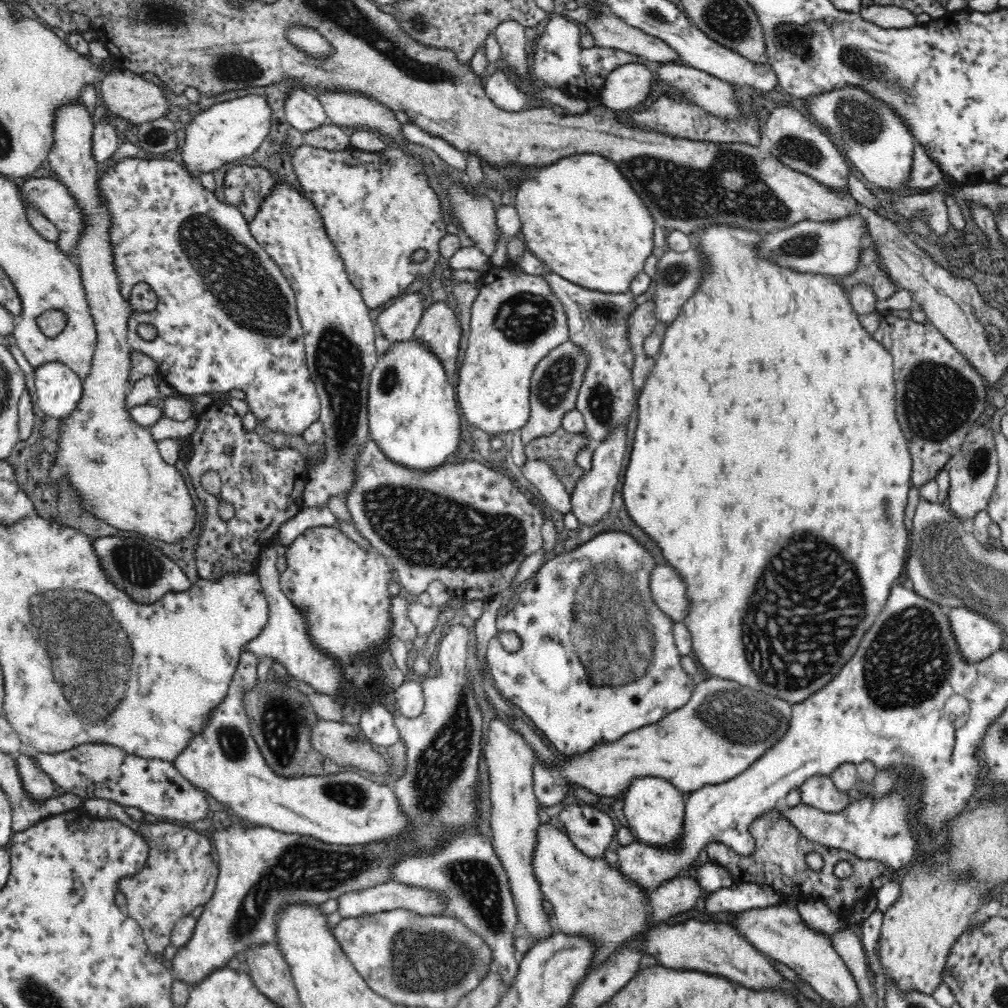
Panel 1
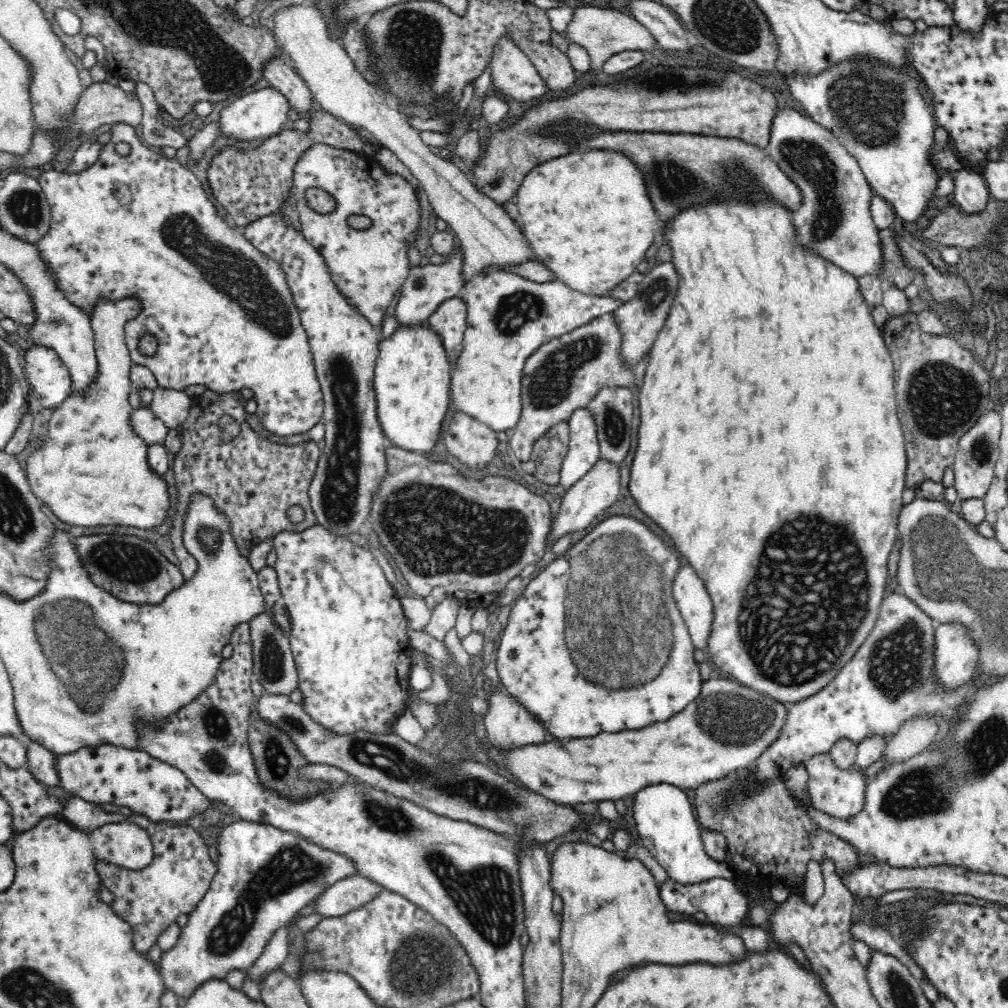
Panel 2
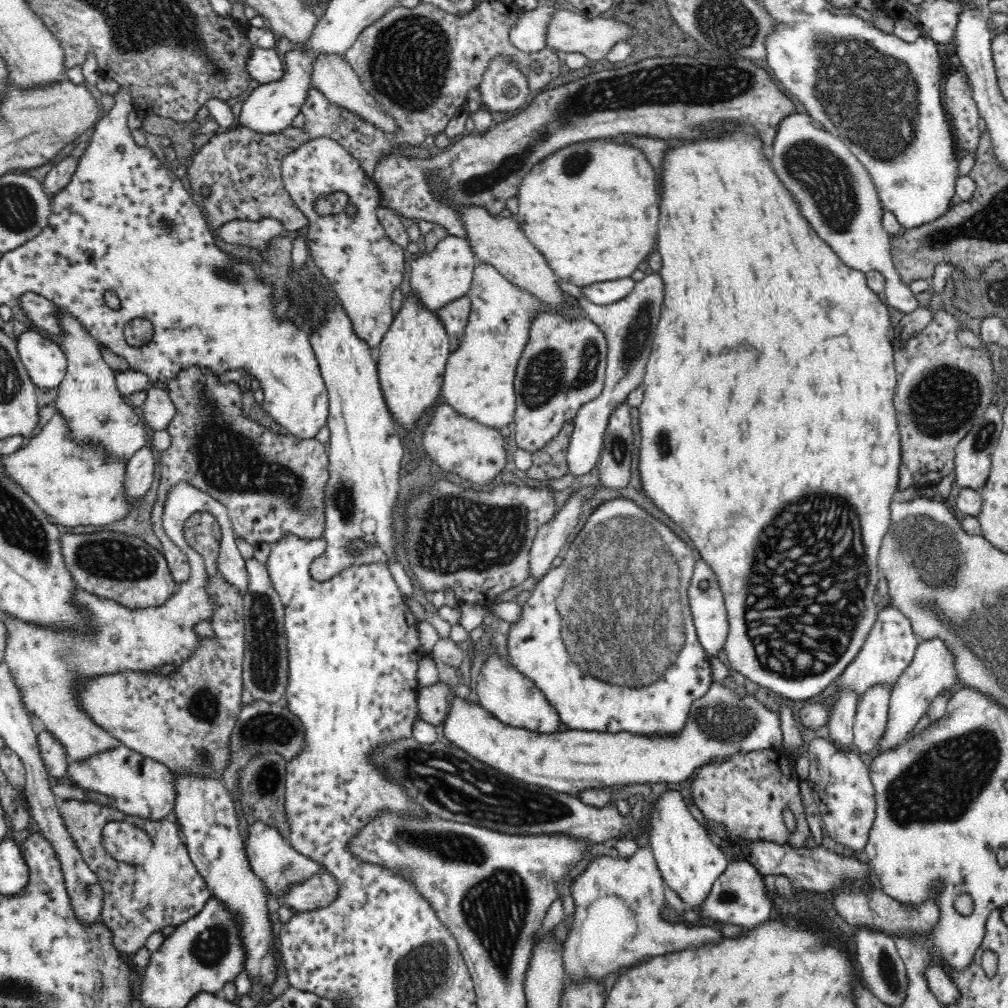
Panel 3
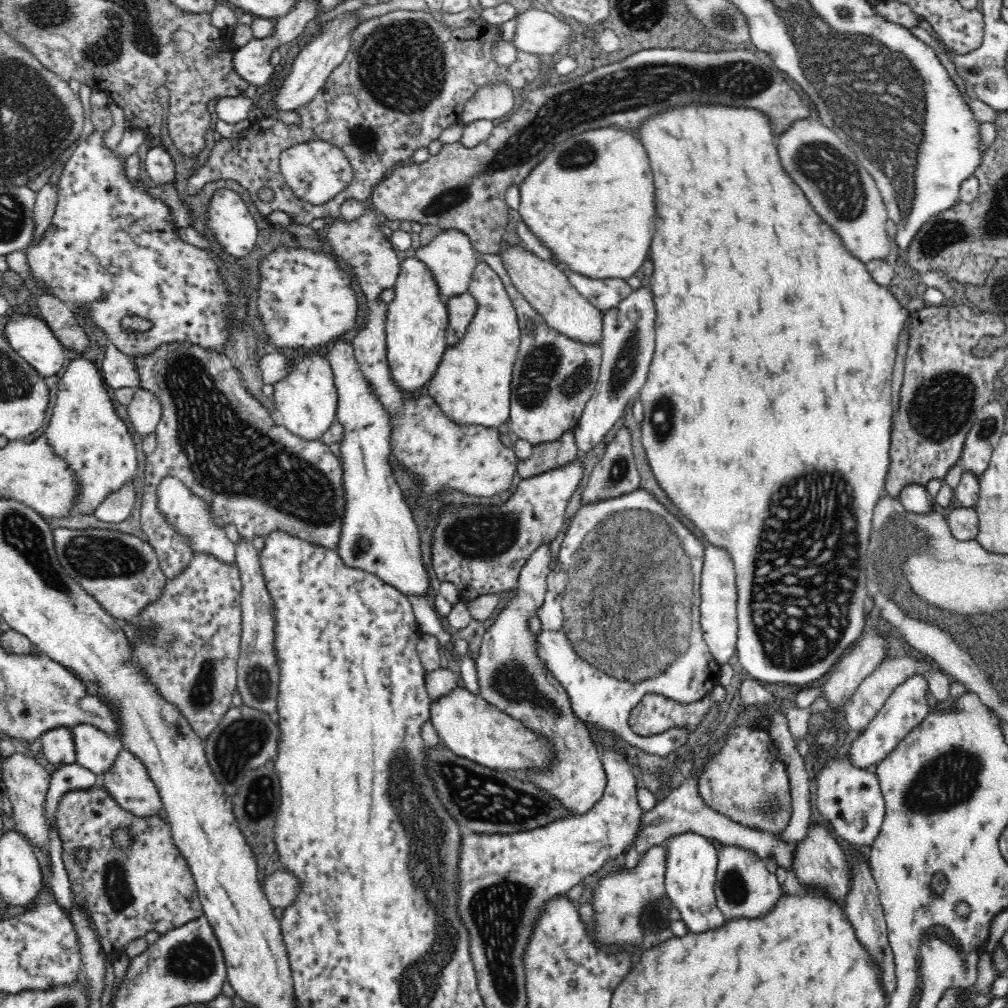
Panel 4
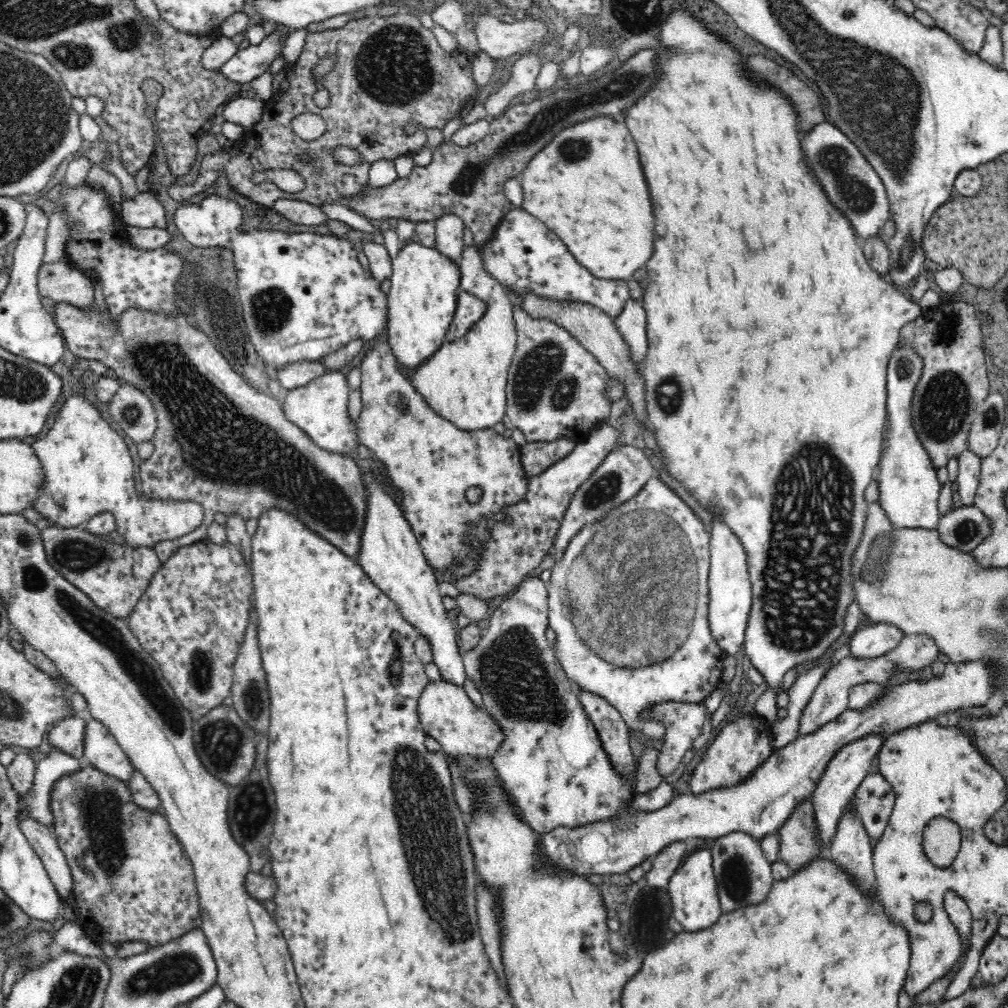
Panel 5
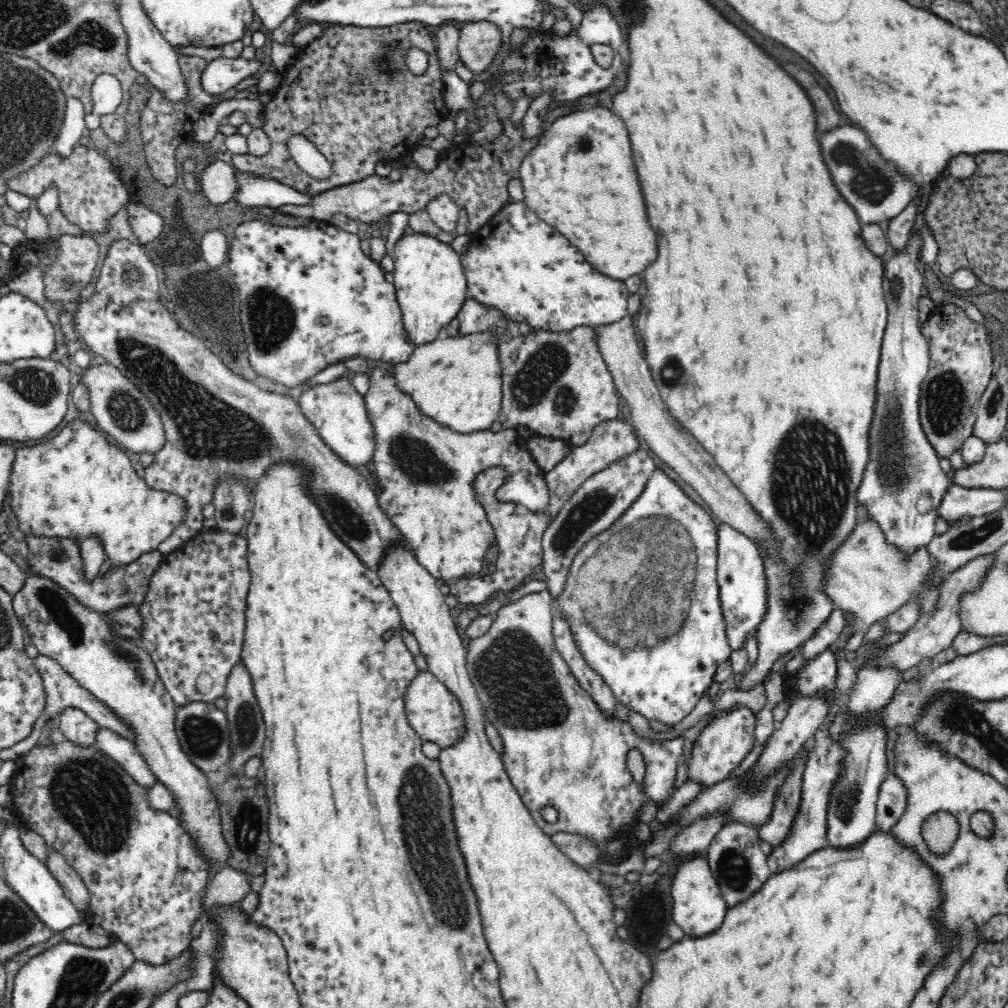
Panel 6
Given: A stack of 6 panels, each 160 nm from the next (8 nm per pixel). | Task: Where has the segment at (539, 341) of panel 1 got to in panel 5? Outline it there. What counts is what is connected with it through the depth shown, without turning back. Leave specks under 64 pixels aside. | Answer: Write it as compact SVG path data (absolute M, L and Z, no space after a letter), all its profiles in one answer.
M464 244L459 267L462 273L460 290L483 300L487 309L463 338L444 342L431 358L409 370L410 382L438 416L460 430L490 429L502 421L506 412L506 374L517 345L513 307L506 289L484 271L478 247Z

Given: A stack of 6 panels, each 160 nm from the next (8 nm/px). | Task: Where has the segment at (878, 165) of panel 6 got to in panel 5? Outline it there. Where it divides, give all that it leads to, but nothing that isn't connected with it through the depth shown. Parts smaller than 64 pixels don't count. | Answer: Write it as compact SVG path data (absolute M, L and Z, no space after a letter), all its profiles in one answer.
M818 124L808 138L802 140L806 160L820 180L830 202L840 208L841 213L851 222L859 239L876 236L880 228L891 218L890 201L880 175L868 164L864 154L848 140L848 136L832 124Z

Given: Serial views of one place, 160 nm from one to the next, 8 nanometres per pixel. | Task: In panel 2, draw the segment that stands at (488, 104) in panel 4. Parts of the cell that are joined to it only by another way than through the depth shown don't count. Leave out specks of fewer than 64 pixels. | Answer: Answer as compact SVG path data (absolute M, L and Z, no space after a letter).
M502 38L494 47L490 66L491 92L501 92L518 102L540 98L549 88L530 59L510 39Z

